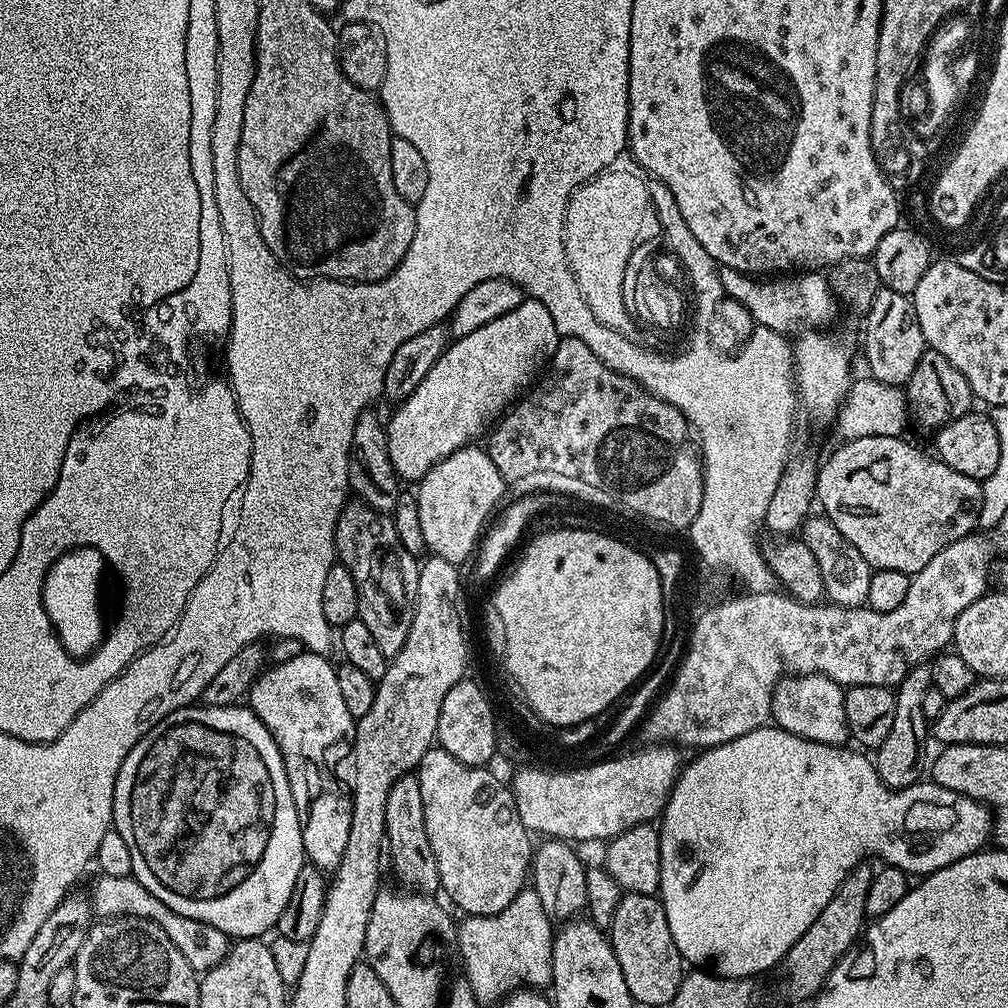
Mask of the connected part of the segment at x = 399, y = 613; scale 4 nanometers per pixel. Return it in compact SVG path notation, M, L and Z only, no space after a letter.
M357 500L345 503L339 514L338 522L335 524L335 548L339 563L350 570L355 585L358 586L358 619L368 627L377 642L378 650L381 650L384 656L396 656L398 650L405 645L413 621L413 610L416 607L420 573L417 557L410 554L399 541L398 532L389 515L374 511L367 504Z

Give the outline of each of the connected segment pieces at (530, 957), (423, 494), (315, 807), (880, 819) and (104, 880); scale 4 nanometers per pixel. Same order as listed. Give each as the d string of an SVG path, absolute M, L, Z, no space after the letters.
M526 886L496 916L465 915L463 919L456 929L458 960L477 1003L487 1006L525 986L540 990L543 984L551 985L554 924L535 888Z
M480 446L460 448L445 460L439 460L418 481L420 489L414 492L429 553L457 566L463 565L463 560L477 551L478 541L490 520L488 515L497 511L496 503L503 498L506 488L498 466L494 466L483 447L476 447Z
M303 651L300 656L290 658L281 664L273 663L265 667L252 684L246 700L252 712L270 730L280 747L286 778L290 782L292 797L302 821L302 842L305 857L325 874L335 872L342 862L342 850L350 838L350 818L352 817L352 793L336 777L336 767L340 760L349 759L350 749L356 743L356 720L346 710L338 687L336 668L328 661L327 655Z
M765 726L754 730L750 734L742 734L742 738L734 738L730 742L725 744L716 744L712 748L703 749L692 761L685 763L681 767L679 776L676 777L676 784L672 788L672 793L668 796L668 801L664 807L662 815L658 820L658 827L660 830L660 891L658 893L660 900L664 904L666 910L666 922L670 922L670 934L674 934L674 943L678 946L681 956L685 961L694 963L696 966L711 966L719 975L722 976L746 976L749 978L759 977L759 972L764 972L767 968L772 968L781 963L784 957L787 956L788 951L794 946L794 942L798 942L798 938L802 938L802 934L806 934L806 930L810 930L810 922L814 922L814 918L818 918L818 914L822 914L822 910L826 910L826 906L830 902L830 898L834 898L834 894L838 890L838 886L842 886L842 882L846 878L846 874L850 874L857 866L865 863L866 857L864 856L869 852L870 855L884 856L888 852L888 847L892 844L892 828L900 828L908 819L911 818L916 823L916 868L920 871L920 874L927 874L930 872L936 872L939 868L945 868L950 866L954 862L958 862L964 856L971 856L973 852L981 851L985 847L984 844L987 840L990 840L992 836L992 813L984 805L979 804L977 800L972 800L968 796L958 794L954 790L946 790L935 782L927 782L928 784L920 784L921 782L913 782L910 786L905 788L897 788L895 790L886 787L880 780L880 775L876 769L875 763L871 759L868 760L864 756L863 751L857 750L852 746L841 746L839 744L823 744L822 742L814 742L813 740L807 740L806 738L798 738L794 734L790 734L786 730L775 726Z
M100 874L97 877L92 884L92 896L90 895L92 911L97 917L133 916L134 918L146 918L150 922L162 926L162 930L166 930L170 942L174 942L174 946L178 946L178 950L182 950L182 958L186 958L186 962L190 962L190 966L197 974L210 971L214 966L218 966L218 962L222 962L222 958L226 958L230 938L222 930L170 910L170 906L166 906L166 902L154 898L154 894L150 894L150 890L146 890L146 886L139 884L133 875L114 878Z

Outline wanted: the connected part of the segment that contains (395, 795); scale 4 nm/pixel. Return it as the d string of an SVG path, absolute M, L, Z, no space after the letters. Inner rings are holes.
M419 775L403 776L390 786L390 794L386 797L384 838L387 859L392 859L393 870L408 883L405 885L409 889L432 894L440 888L438 862L434 862L434 850L430 850L430 838L426 838L426 814L422 806Z

